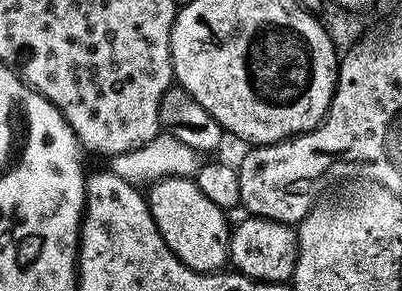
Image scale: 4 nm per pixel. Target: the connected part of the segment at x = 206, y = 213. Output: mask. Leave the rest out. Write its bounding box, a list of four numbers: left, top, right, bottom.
[146,176,232,273]

